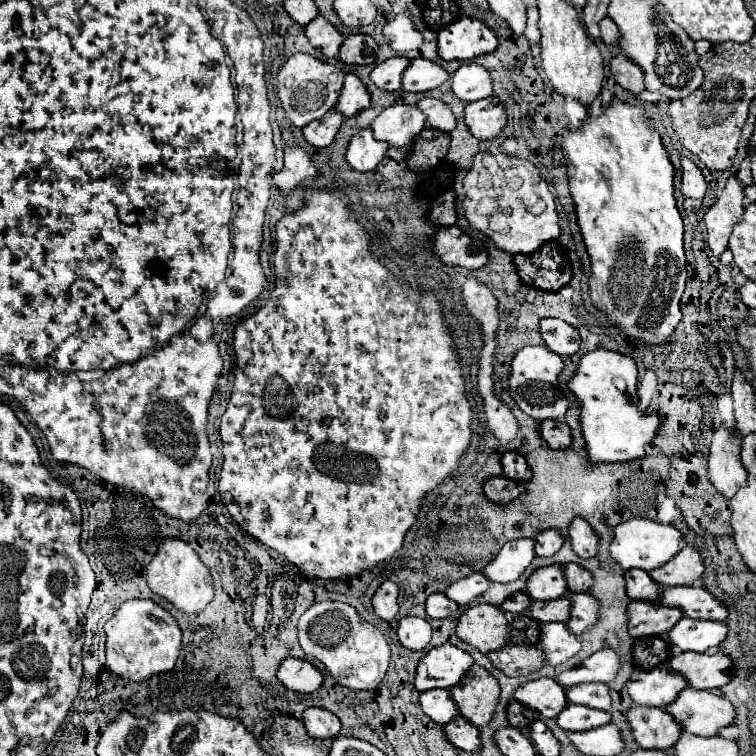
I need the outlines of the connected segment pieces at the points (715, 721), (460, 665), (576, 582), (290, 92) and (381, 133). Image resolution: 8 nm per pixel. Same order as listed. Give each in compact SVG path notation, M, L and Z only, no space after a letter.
M685 687L665 711L681 725L683 733L701 737L715 735L721 727L731 725L735 717L735 709L727 699L691 687Z
M441 645L427 651L415 671L413 685L417 691L429 689L449 689L467 673L473 665L471 657L455 645Z
M565 563L563 573L565 573L565 579L567 579L567 589L571 593L585 593L593 583L591 573L587 569L579 567L577 563Z
M295 53L279 71L275 85L277 85L277 97L281 99L281 107L285 111L287 121L295 127L305 127L315 119L321 119L329 109L335 107L339 91L343 87L343 71L335 65L323 63L311 55Z
M391 105L373 119L371 129L377 141L385 141L391 147L409 147L415 135L419 135L425 129L425 115L415 105Z

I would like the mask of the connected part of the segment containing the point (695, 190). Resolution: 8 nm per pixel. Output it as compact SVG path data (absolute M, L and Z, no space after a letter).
M687 157L681 159L681 193L683 197L691 197L691 199L703 199L705 195L705 179L701 169Z

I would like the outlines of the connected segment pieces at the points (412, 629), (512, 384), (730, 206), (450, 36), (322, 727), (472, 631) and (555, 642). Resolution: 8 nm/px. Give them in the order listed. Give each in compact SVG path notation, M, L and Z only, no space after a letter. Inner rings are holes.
M403 617L397 625L399 643L411 651L423 651L431 639L431 625L421 617Z
M523 347L511 359L509 371L509 395L515 405L527 413L529 417L543 421L543 419L559 419L567 413L569 401L557 389L557 375L563 371L563 359L549 351L547 347Z
M729 177L719 199L709 207L709 211L703 217L707 227L707 245L715 257L719 257L727 249L731 227L739 221L743 213L741 201L743 201L743 187L737 183L735 177Z
M461 17L455 23L449 23L437 35L437 53L445 61L471 61L495 51L495 47L495 33L485 23L471 17Z
M309 707L303 711L303 725L313 739L333 739L339 735L341 729L339 719L327 709L319 707Z
M475 605L461 613L455 635L479 649L481 653L495 651L509 641L505 613L495 605Z
M565 623L541 625L539 643L545 655L545 663L559 665L581 651L581 641L567 629Z

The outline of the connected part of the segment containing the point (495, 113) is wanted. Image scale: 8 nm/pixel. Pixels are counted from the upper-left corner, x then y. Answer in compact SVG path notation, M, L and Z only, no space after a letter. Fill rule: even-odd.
M497 97L479 99L475 103L467 103L465 107L465 125L469 133L477 139L491 139L499 135L505 127L505 107L499 103Z

